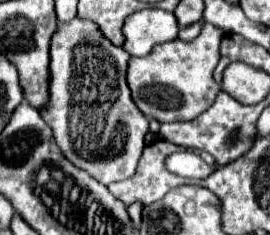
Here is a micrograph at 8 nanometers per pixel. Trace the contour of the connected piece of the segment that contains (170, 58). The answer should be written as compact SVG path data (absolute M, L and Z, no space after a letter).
M205 23L199 37L193 41L173 39L169 43L161 43L161 47L153 47L145 57L131 57L127 83L133 103L137 103L141 113L149 119L157 119L159 123L191 121L203 113L221 91L213 79L213 69L219 63L219 43L223 35L225 33L219 27Z

